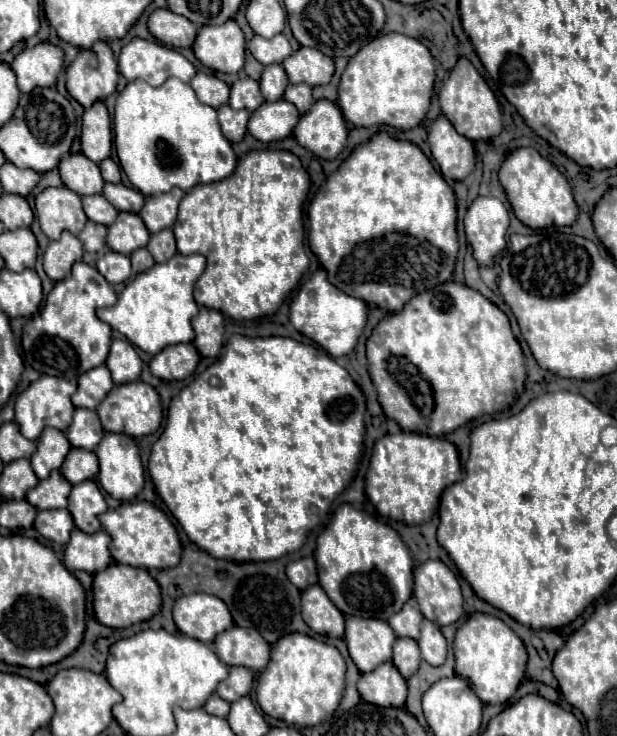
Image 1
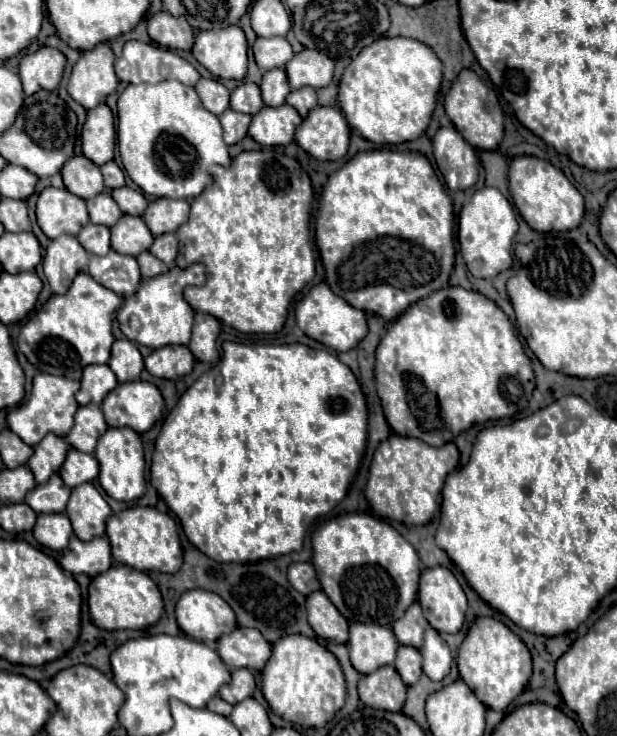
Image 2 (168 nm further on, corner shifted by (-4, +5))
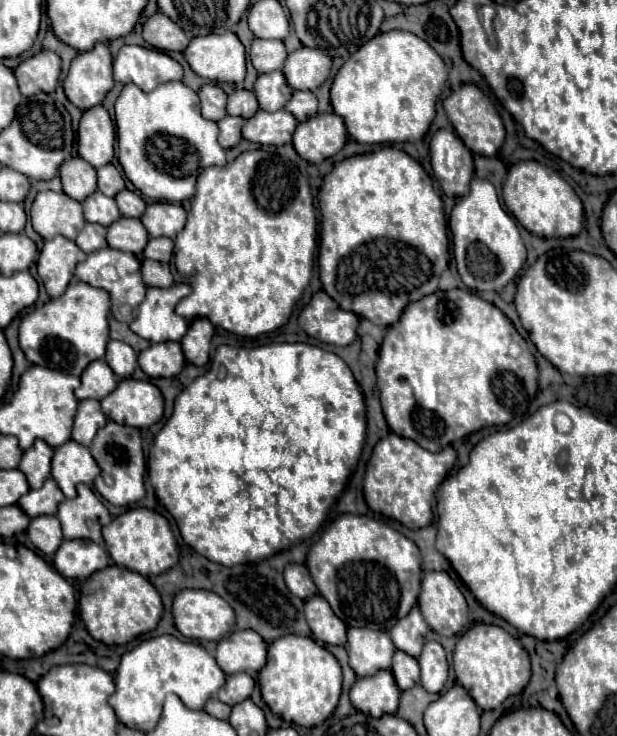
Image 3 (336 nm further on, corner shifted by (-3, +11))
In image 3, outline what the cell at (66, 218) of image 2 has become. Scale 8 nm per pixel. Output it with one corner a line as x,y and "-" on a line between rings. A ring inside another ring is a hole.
62,191
38,193
32,203
30,219
32,219
34,231
46,241
50,241
56,235
74,239
86,223
82,213
82,203
70,199

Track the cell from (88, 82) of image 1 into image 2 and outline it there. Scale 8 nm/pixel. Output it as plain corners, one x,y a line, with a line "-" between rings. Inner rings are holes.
99,43
95,49
83,51
67,85
69,95
85,109
105,103
107,95
115,93
119,85
113,63
115,55
107,43

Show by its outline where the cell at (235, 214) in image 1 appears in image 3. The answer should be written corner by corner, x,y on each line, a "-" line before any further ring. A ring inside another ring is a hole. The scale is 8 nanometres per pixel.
266,149
246,151
240,157
236,157
236,161
228,167
208,167
198,177
196,195
192,199
192,209
188,211
188,221
174,239
174,257
172,257
174,281
188,283
192,287
192,293
176,305
176,313
180,313
180,317
184,317
186,321
192,321
196,317
208,317
216,327
236,333
240,337
256,337
262,333
270,333
270,331
282,327
290,319
290,313
292,313
296,301
302,297
306,285
310,283
314,249
316,249
316,217
314,217
314,207
312,207
312,193
310,193
308,179
298,171
298,167
294,167
290,161
284,161
276,153
266,151

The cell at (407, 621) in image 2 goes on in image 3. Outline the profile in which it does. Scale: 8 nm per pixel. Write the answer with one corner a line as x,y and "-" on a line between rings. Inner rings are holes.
414,607
404,619
400,619
392,627
390,637
392,637
392,643
396,645
396,649
400,649
412,657
418,657
424,647
428,631
430,631
430,627
426,625
420,609

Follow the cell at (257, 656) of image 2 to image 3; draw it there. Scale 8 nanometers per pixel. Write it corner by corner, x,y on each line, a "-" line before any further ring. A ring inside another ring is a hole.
232,631
218,641
216,663
226,675
258,673
266,661
266,643
256,631

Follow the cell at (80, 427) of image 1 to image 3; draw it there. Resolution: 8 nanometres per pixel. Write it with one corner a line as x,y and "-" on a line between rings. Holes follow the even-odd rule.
84,399
78,403
78,413
74,417
74,429
72,429
72,439
78,441
80,445
90,445
96,431
106,425
106,417
100,409
100,401

